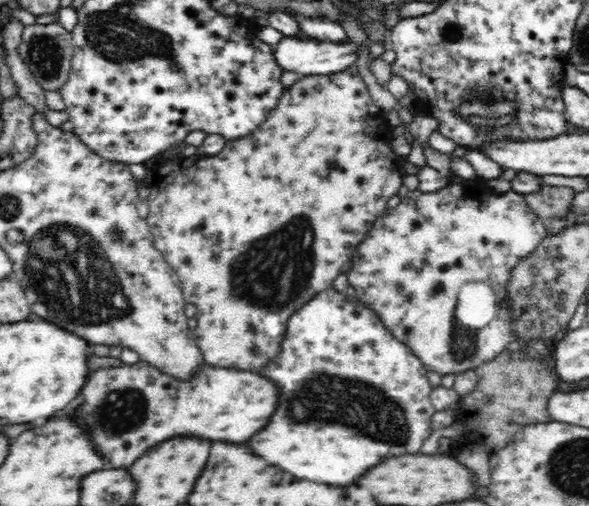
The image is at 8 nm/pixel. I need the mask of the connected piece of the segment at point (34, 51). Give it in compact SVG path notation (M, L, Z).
M36 23L34 26L24 27L21 43L18 48L20 57L32 71L38 84L45 90L59 90L69 79L71 61L75 52L71 31L66 30L59 23L47 26Z

